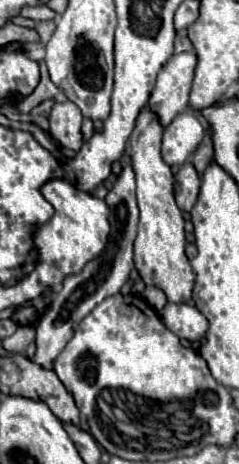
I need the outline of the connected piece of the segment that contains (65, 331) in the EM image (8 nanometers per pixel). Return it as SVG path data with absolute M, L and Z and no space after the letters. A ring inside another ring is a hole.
M125 153L123 169L121 169L111 193L105 197L105 203L111 209L111 215L109 215L109 221L111 221L109 245L99 259L89 261L83 267L81 273L69 275L63 281L61 291L55 293L53 303L49 305L49 309L41 315L41 319L35 325L35 329L37 329L37 341L35 341L37 351L31 357L31 361L55 361L55 357L63 351L63 347L71 339L79 321L85 315L89 315L93 311L93 307L99 305L105 297L111 297L111 295L119 293L119 289L129 279L129 273L133 269L133 241L135 241L135 235L137 235L137 221L139 221L139 209L137 209L137 201L135 201L135 173L131 171L131 161L129 159L131 157Z

